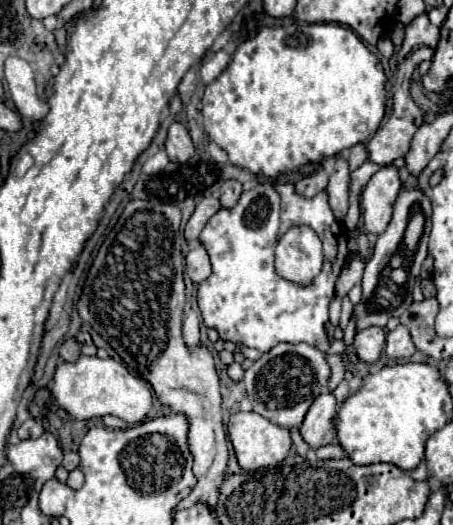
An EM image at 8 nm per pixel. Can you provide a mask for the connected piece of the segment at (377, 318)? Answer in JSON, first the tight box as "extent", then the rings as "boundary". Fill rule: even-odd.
{"extent":[355,185,431,331],"boundary":[[[419,185],[413,187],[401,187],[399,197],[395,201],[395,211],[393,211],[393,219],[389,223],[389,227],[379,235],[373,255],[365,265],[365,273],[363,273],[363,297],[361,303],[355,305],[355,315],[357,315],[357,331],[377,325],[377,327],[385,327],[389,317],[401,317],[403,311],[413,303],[413,287],[415,287],[415,279],[419,277],[421,265],[427,257],[427,241],[429,241],[429,231],[431,231],[431,201],[429,197],[419,189]],[[421,213],[425,215],[425,231],[419,239],[419,247],[415,251],[407,249],[405,241],[403,241],[403,233],[405,227],[411,219],[411,215]]]}

